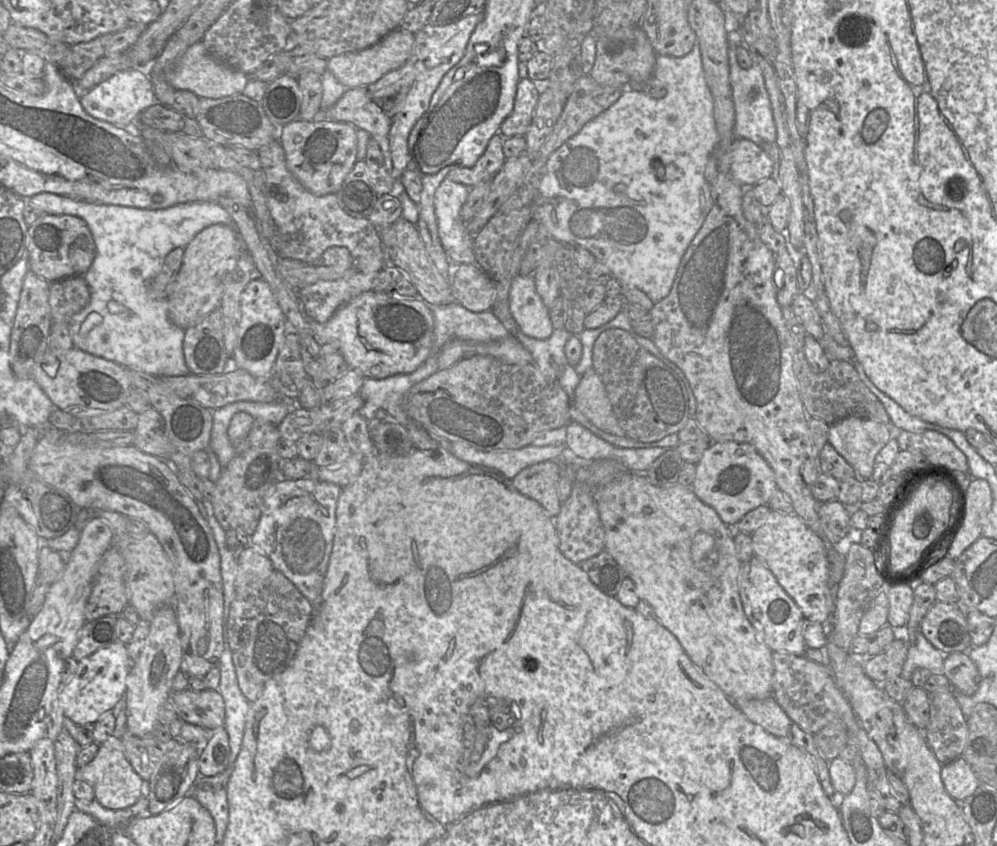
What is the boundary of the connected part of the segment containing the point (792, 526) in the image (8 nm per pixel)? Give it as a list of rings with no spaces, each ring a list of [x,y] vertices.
[[[771,510],[766,520],[752,534],[754,555],[760,557],[779,584],[793,598],[807,622],[828,623],[834,610],[837,584],[831,583],[826,541],[821,535],[812,531],[795,513],[784,514]]]

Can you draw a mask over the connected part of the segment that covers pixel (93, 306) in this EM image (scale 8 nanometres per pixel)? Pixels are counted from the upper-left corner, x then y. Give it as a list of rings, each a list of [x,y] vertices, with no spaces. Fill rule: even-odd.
[[[42,192],[35,194],[29,198],[23,198],[26,204],[42,211],[43,213],[52,215],[72,215],[78,217],[85,221],[87,227],[89,228],[95,246],[96,254],[95,258],[88,269],[88,271],[83,275],[90,291],[90,299],[88,304],[78,313],[73,315],[68,321],[68,326],[73,339],[73,346],[81,349],[90,354],[103,357],[107,360],[116,362],[123,366],[124,368],[135,369],[138,371],[145,372],[153,376],[186,376],[191,374],[184,360],[183,355],[183,340],[185,335],[185,330],[174,325],[168,317],[168,301],[154,299],[149,295],[148,283],[160,272],[163,261],[167,254],[169,254],[175,248],[185,248],[191,240],[203,229],[214,224],[225,224],[233,226],[231,217],[229,213],[224,210],[218,203],[215,202],[190,202],[174,205],[164,209],[158,210],[148,210],[134,207],[125,207],[119,205],[92,203],[82,200],[75,200],[62,195],[57,195],[50,192]]]

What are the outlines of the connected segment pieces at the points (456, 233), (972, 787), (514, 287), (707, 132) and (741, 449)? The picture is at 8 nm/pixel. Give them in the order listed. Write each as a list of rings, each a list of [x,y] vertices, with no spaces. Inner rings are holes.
[[[446,177],[434,194],[438,235],[452,265],[476,263],[473,243],[477,233],[469,230],[460,215],[470,188]]]
[[[958,758],[942,766],[941,778],[949,795],[956,801],[969,797],[981,784],[969,764]]]
[[[516,275],[509,291],[509,310],[528,337],[544,340],[554,331],[549,309],[538,295],[533,275]]]
[[[696,43],[692,51],[683,57],[657,55],[651,78],[644,85],[635,85],[630,81],[614,104],[586,123],[577,134],[551,153],[532,203],[533,217],[538,222],[540,230],[545,230],[548,235],[561,243],[576,243],[589,250],[597,261],[611,270],[622,288],[623,286],[638,288],[656,304],[670,293],[681,258],[713,206],[711,185],[705,178],[705,168],[718,143],[719,135],[713,116],[713,98],[705,79],[699,45]],[[643,87],[662,87],[666,89],[667,94],[664,98],[655,99],[647,95],[642,90]]]
[[[711,443],[696,464],[692,490],[705,504],[716,510],[725,524],[739,522],[748,512],[766,505],[777,489],[775,474],[769,463],[750,444]]]

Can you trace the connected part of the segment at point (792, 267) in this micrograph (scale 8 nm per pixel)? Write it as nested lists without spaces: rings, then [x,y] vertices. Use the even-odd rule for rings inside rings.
[[[788,240],[786,248],[775,255],[773,281],[776,299],[781,308],[791,306],[794,297],[798,294],[797,266],[802,256]]]

